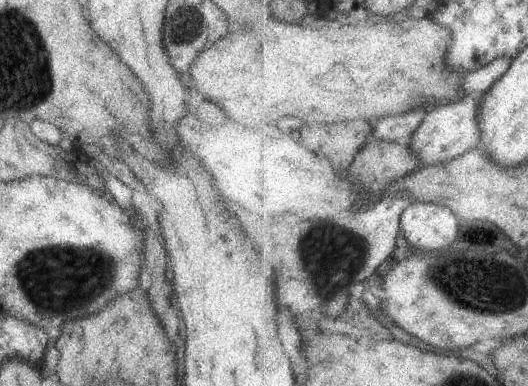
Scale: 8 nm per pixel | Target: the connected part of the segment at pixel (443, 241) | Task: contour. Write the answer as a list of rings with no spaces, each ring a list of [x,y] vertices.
[[[414,203],[402,215],[404,237],[419,250],[441,250],[457,240],[461,219],[445,205]]]

